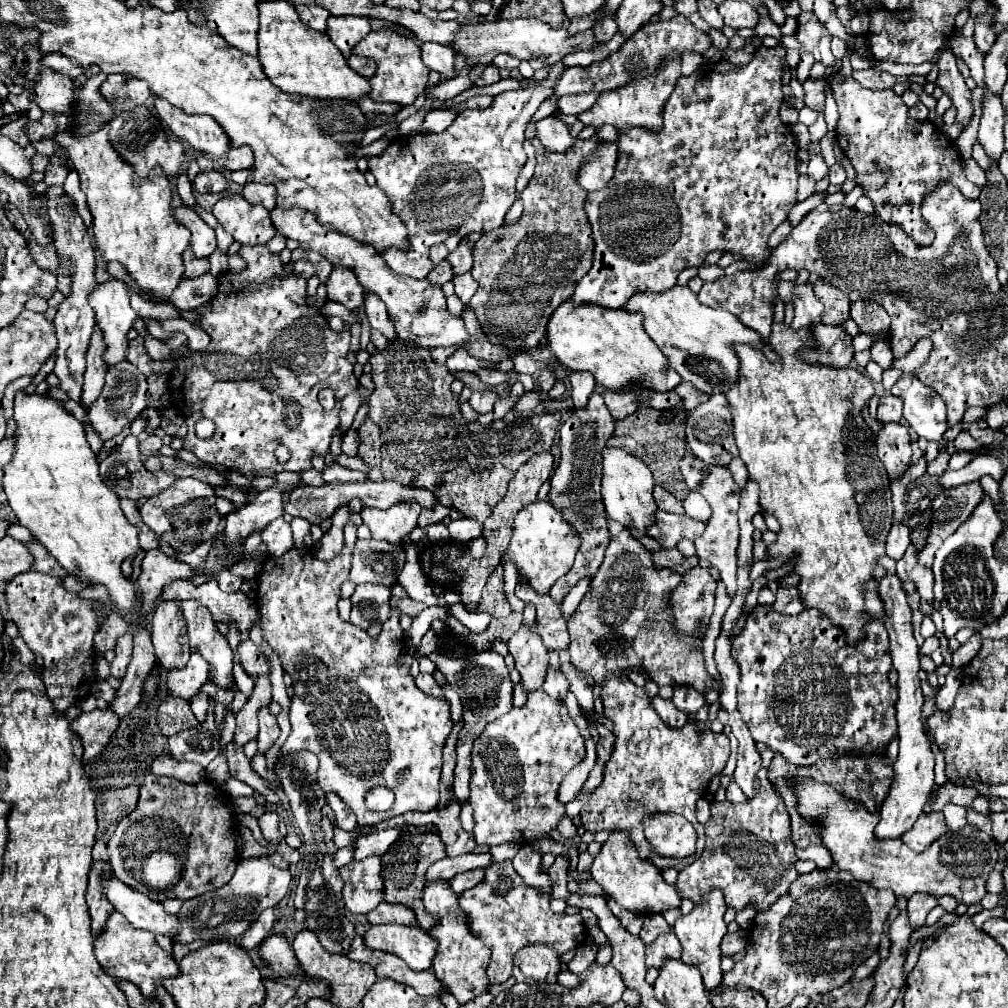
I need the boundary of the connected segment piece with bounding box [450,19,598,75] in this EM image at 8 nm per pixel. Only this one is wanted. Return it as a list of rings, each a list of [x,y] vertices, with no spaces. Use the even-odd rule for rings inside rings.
[[[512,19],[512,21],[486,21],[486,23],[462,23],[458,33],[454,35],[454,41],[450,43],[450,47],[464,55],[466,63],[460,71],[460,75],[468,75],[468,71],[476,65],[490,65],[492,59],[500,53],[512,55],[520,61],[534,61],[534,71],[544,69],[552,63],[562,61],[562,57],[566,57],[568,53],[574,51],[588,51],[594,49],[594,45],[598,45],[592,29],[570,35],[567,29],[560,27],[554,29],[550,25],[546,25],[544,21],[538,19]]]

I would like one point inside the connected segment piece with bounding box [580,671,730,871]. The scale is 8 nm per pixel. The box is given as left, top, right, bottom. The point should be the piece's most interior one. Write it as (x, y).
(654, 769)

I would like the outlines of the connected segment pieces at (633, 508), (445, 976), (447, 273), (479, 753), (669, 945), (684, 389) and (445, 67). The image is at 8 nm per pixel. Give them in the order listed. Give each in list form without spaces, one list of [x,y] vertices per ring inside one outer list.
[[[616,447],[602,449],[602,501],[606,505],[608,519],[620,521],[624,527],[632,523],[636,531],[646,533],[644,529],[646,525],[654,523],[654,513],[658,509],[652,497],[652,489],[654,489],[652,471],[646,467],[644,461]]]
[[[430,881],[424,889],[424,905],[428,913],[436,917],[436,925],[434,929],[430,929],[430,937],[438,941],[438,949],[432,959],[432,971],[442,981],[442,985],[446,985],[452,991],[458,1003],[464,1005],[474,997],[486,993],[486,967],[490,963],[490,949],[470,931],[466,913],[458,907],[458,893],[452,891],[450,881]]]
[[[442,261],[440,265],[434,267],[434,271],[428,275],[428,281],[434,281],[438,285],[444,285],[446,281],[450,281],[454,277],[454,271],[452,271],[452,265],[448,261]]]
[[[542,689],[530,691],[522,707],[514,707],[502,715],[494,725],[486,725],[482,737],[474,741],[472,749],[472,779],[470,779],[470,805],[474,807],[474,837],[478,845],[500,845],[506,841],[532,843],[548,835],[564,817],[566,807],[558,801],[558,787],[566,773],[578,765],[586,755],[586,739],[578,731],[564,703],[550,699]]]
[[[664,933],[652,945],[646,945],[646,965],[660,969],[666,959],[680,959],[682,949],[674,933]]]
[[[682,381],[674,391],[682,397],[684,407],[686,407],[688,411],[696,409],[702,401],[706,401],[706,399],[708,399],[708,395],[706,395],[706,393],[700,393],[700,391],[698,391],[698,389],[694,389],[690,383],[684,383],[684,381]]]
[[[424,43],[422,45],[422,61],[432,71],[438,71],[444,79],[454,79],[458,73],[454,69],[454,51],[450,47],[438,43]]]

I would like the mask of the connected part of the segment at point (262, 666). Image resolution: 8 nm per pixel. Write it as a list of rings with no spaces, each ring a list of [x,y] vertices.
[[[242,641],[238,645],[238,653],[240,653],[240,663],[244,665],[244,669],[250,677],[256,677],[256,675],[260,677],[260,675],[270,673],[266,655],[252,641]]]

